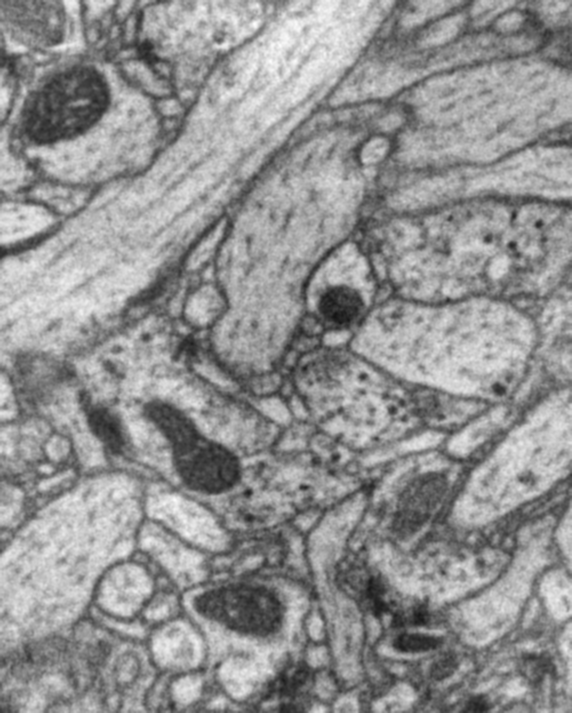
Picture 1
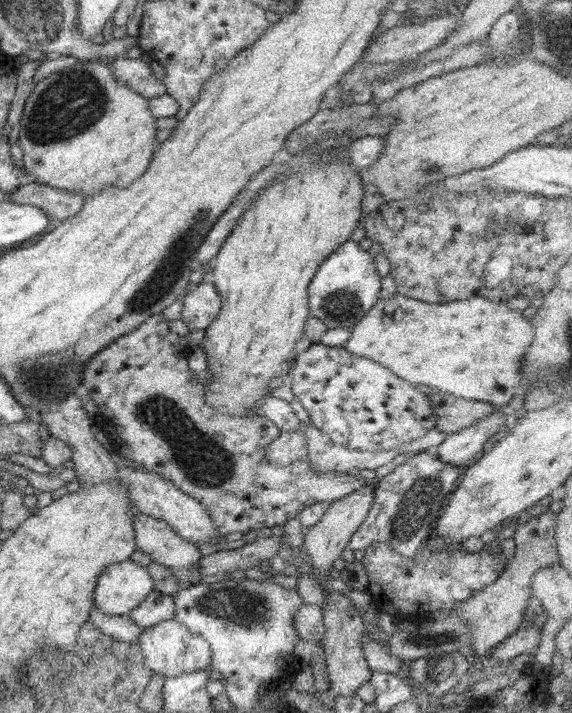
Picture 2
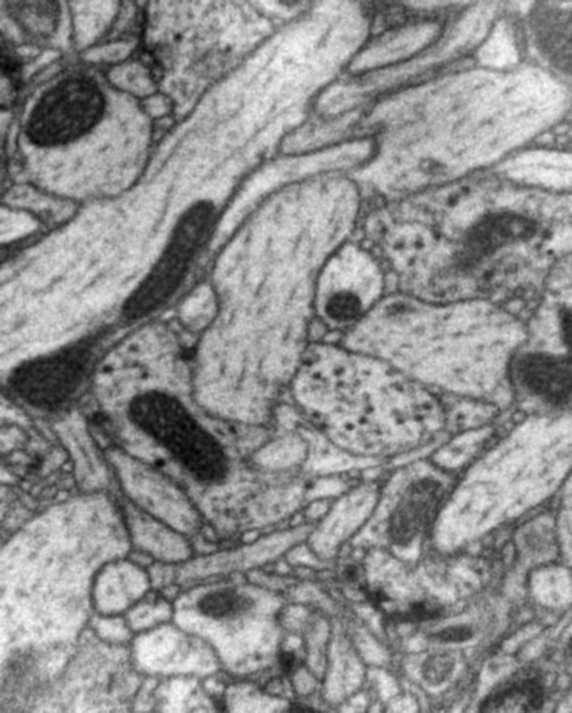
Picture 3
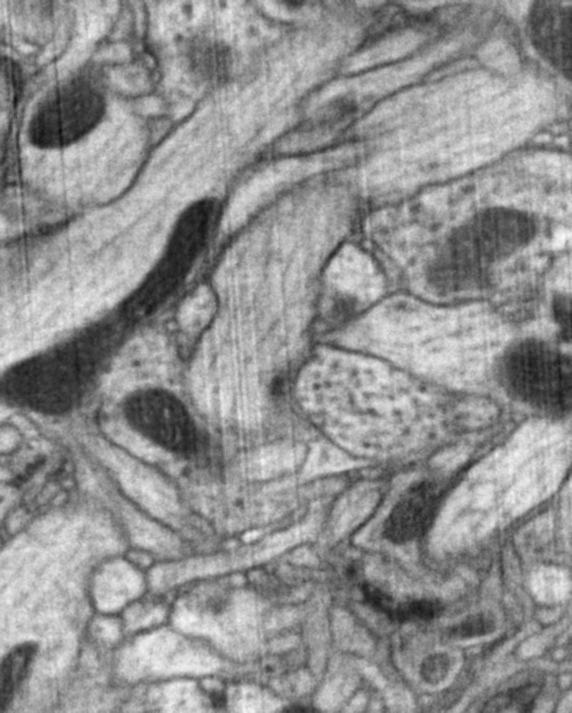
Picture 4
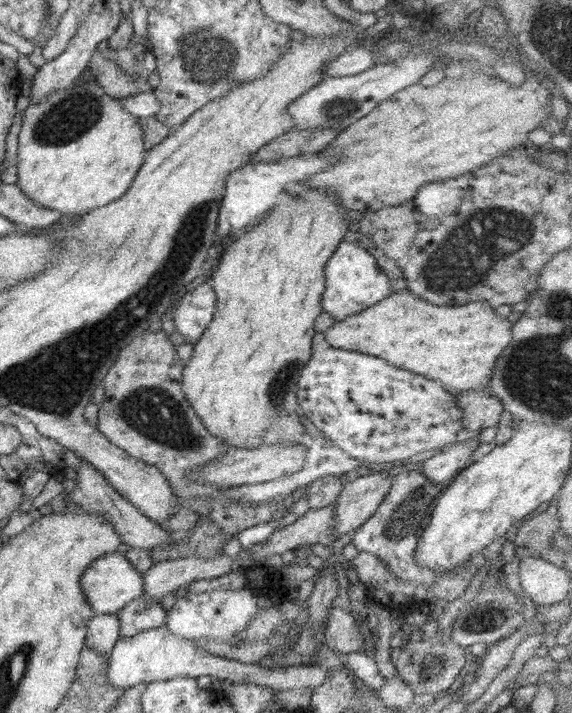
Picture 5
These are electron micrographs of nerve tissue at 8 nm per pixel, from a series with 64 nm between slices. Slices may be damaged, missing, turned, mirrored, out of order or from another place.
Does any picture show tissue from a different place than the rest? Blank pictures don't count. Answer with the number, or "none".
none

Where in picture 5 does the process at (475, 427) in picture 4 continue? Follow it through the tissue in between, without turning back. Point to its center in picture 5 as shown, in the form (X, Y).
(482, 411)

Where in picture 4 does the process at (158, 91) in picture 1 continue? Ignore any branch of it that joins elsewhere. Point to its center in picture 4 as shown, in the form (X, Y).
(130, 81)

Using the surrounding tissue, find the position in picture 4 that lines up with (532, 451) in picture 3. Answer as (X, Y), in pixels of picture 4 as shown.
(532, 451)

